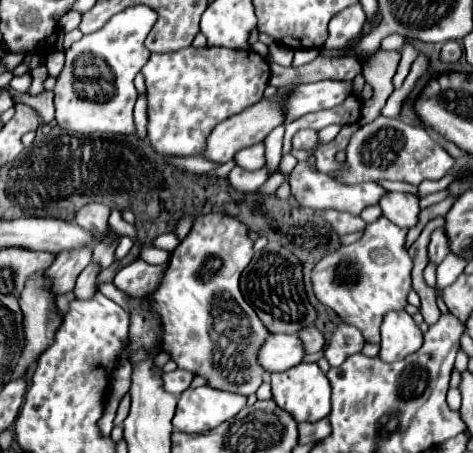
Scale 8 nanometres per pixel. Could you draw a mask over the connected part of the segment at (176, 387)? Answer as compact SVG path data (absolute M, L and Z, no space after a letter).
M176 369L172 373L164 373L162 375L162 381L164 381L164 389L168 393L174 393L174 395L180 395L182 391L186 391L192 383L196 375L190 373L190 371L184 371L184 369Z

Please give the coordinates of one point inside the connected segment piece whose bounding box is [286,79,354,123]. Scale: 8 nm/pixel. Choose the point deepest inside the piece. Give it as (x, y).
(325, 94)

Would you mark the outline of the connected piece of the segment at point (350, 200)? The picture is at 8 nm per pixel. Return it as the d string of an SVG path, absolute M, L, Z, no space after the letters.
M310 155L306 161L298 161L298 165L288 175L288 183L290 183L292 195L300 201L300 205L312 207L312 209L336 209L336 211L346 211L346 213L352 213L352 215L360 215L362 209L366 209L370 205L378 205L378 201L388 193L378 183L338 185L332 177L328 177L326 173L320 173L316 169L314 155Z

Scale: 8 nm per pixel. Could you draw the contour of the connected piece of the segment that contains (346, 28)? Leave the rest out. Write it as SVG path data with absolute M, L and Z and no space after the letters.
M350 5L344 11L340 11L338 15L334 15L330 19L328 31L330 37L324 43L324 49L340 49L344 47L352 37L356 37L362 31L362 25L366 21L366 15L362 11L362 5Z

